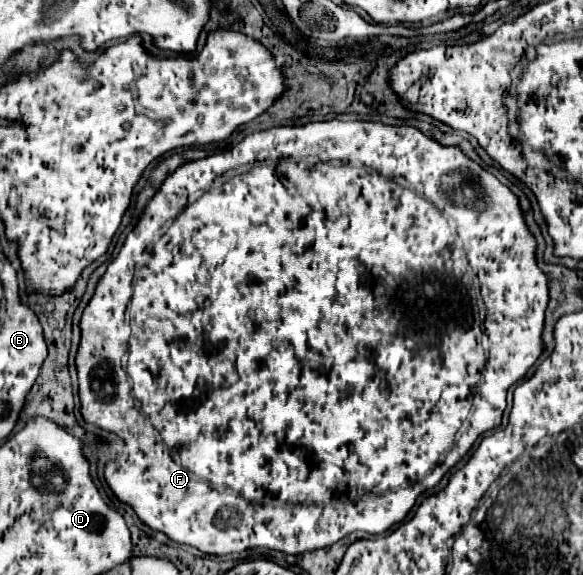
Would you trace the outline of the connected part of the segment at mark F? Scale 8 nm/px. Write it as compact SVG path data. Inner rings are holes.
M323 120L323 122L307 122L307 124L301 124L301 126L279 126L279 128L269 128L269 130L261 130L261 132L255 132L255 134L249 134L249 136L245 136L245 138L243 138L243 140L241 140L241 142L239 142L239 144L237 144L237 146L235 146L235 148L233 148L233 150L229 150L229 152L219 152L219 154L213 154L213 156L207 156L207 158L201 158L201 160L189 160L189 162L185 162L185 164L181 164L181 166L179 166L179 168L177 168L177 170L175 170L175 172L171 172L171 174L169 174L169 176L167 176L167 178L165 178L165 180L163 180L163 184L161 184L161 186L159 186L159 190L157 190L157 194L155 194L155 196L153 196L153 198L151 198L151 200L149 200L149 204L147 204L147 208L145 208L145 212L143 212L143 216L141 216L141 218L139 218L139 222L137 222L137 224L135 224L135 228L134 228L134 229L133 229L133 230L132 230L132 231L131 231L131 232L130 232L130 233L129 233L129 234L128 234L128 236L127 236L127 237L126 237L126 238L127 238L127 239L125 239L125 241L124 241L124 243L123 243L123 246L122 246L122 247L121 247L121 249L120 249L120 251L119 251L119 253L118 253L118 254L117 254L117 256L116 256L116 257L115 257L115 258L114 258L114 259L113 259L113 260L111 260L111 262L109 262L109 266L107 266L107 270L105 270L105 274L103 274L103 276L101 276L101 278L99 278L99 282L97 282L97 286L95 286L95 294L93 294L93 296L91 296L91 300L89 300L89 302L87 302L87 306L85 306L85 310L83 310L83 316L81 316L81 322L79 322L79 328L81 328L81 342L79 342L79 350L77 350L77 356L75 356L75 364L77 364L77 378L79 378L79 400L81 400L81 416L83 416L83 420L85 420L85 422L87 422L87 424L93 424L93 426L97 426L97 428L103 428L103 430L107 430L107 432L113 432L113 434L117 434L117 436L119 436L119 438L121 438L121 440L123 440L123 450L119 450L119 452L117 452L117 456L115 456L115 458L113 458L113 460L109 460L109 462L107 462L107 464L105 464L105 480L107 480L107 484L109 484L109 486L111 486L111 490L113 490L113 492L115 492L115 496L117 496L117 498L119 498L119 500L121 500L121 502L125 502L125 504L129 504L129 506L131 506L131 508L133 508L133 510L135 510L135 514L137 514L137 516L139 516L139 520L143 520L143 524L147 524L147 526L149 526L149 528L153 528L153 530L159 530L159 532L163 532L163 534L165 534L165 536L167 536L167 538L171 538L171 540L173 540L173 542L179 542L179 544L187 544L187 546L193 546L193 548L197 548L197 550L201 550L201 552L203 552L203 554L213 554L213 556L227 556L227 554L239 554L239 552L243 552L243 550L249 550L249 548L271 548L271 550L279 550L279 552L285 552L285 554L303 554L303 552L309 552L309 550L317 550L317 548L325 548L325 546L331 546L331 544L335 544L335 542L337 542L337 540L341 540L341 538L345 538L345 536L347 536L347 534L351 534L351 532L355 532L355 530L361 530L361 532L367 532L367 534L381 534L381 532L385 532L385 530L387 530L387 528L389 528L389 526L393 526L393 524L397 524L397 522L401 522L401 520L403 520L403 518L405 518L405 516L407 516L407 512L409 512L409 510L411 510L411 508L413 508L413 504L415 504L415 500L417 500L417 498L419 498L419 496L421 496L421 494L423 494L423 492L427 492L427 490L431 490L431 488L435 488L435 486L437 486L437 484L439 484L439 482L441 482L441 478L443 478L443 476L445 476L445 474L447 474L447 472L449 472L449 470L451 470L451 468L453 468L453 466L455 466L455 464L457 464L457 462L459 462L459 460L461 460L461 458L463 458L463 456L465 456L465 454L467 454L467 452L469 452L469 448L471 448L471 446L473 446L473 442L475 442L475 440L477 440L477 438L479 438L479 434L483 434L483 432L487 432L487 430L493 430L493 428L497 428L497 426L499 426L499 424L501 424L501 416L503 416L503 410L505 410L505 406L507 406L507 402L505 402L505 398L507 398L507 390L509 390L509 386L511 386L511 384L515 384L515 382L517 382L517 380L521 380L521 378L523 378L523 376L525 376L525 374L527 374L527 370L529 370L529 368L531 368L531 366L533 366L533 364L535 364L535 362L537 362L537 358L539 358L539 356L541 356L541 352L543 352L543 350L545 350L545 342L543 342L543 320L545 320L545 310L547 310L547 304L549 304L549 276L547 276L547 274L545 274L545 272L543 272L543 270L541 270L541 268L539 268L539 266L537 266L537 256L535 256L535 254L537 254L537 242L535 242L535 236L533 236L533 234L531 234L531 232L529 232L529 228L527 228L527 224L525 224L525 218L523 218L523 210L521 210L521 206L519 206L519 198L517 198L517 196L515 196L515 194L513 194L513 192L511 192L511 190L509 190L509 188L507 188L507 186L505 186L505 184L501 184L501 182L499 182L499 180L497 180L497 178L495 178L495 176L493 176L493 174L491 174L491 172L487 172L487 170L485 170L485 168L481 168L481 166L479 166L479 164L477 164L477 162L473 162L473 160L471 160L471 158L467 158L467 156L465 156L465 154L463 154L463 150L461 150L461 148L459 148L459 146L441 146L441 144L439 144L439 142L437 142L437 140L435 140L435 138L429 138L429 136L425 136L425 134L423 134L423 132L421 132L421 130L417 130L417 128L413 128L413 126L389 126L389 124L383 124L383 122L359 122L359 120L351 120L351 122L345 122L345 120ZM129 296L131 296L131 308L129 308L129 312L131 312L131 330L129 330L129 324L127 324L127 304L129 304ZM127 340L129 340L129 358L133 358L133 360L127 360L127 370L125 370L125 356L127 356Z

